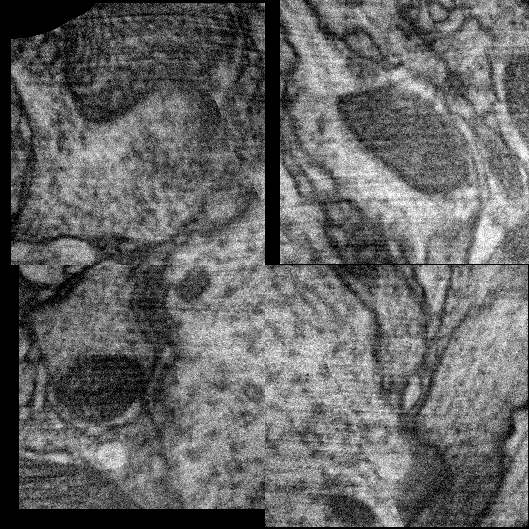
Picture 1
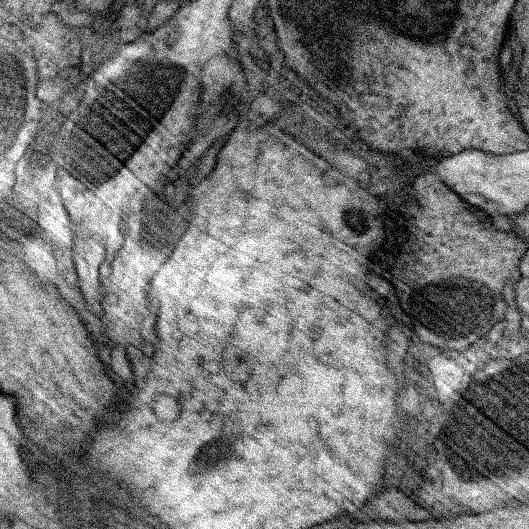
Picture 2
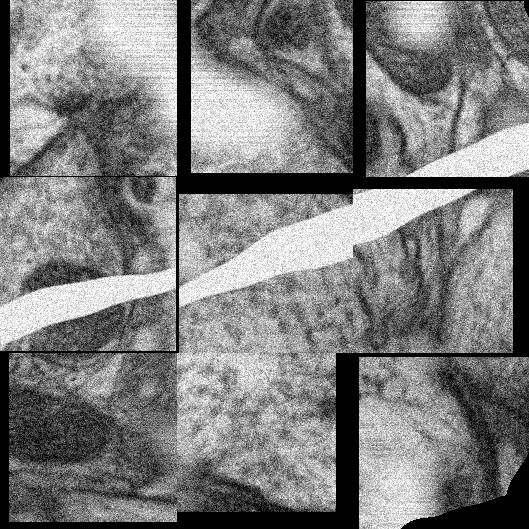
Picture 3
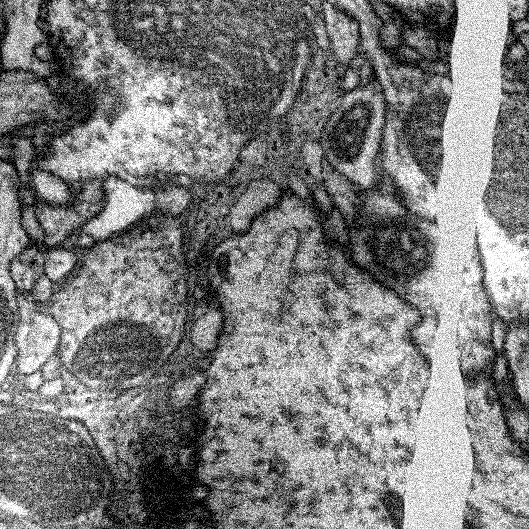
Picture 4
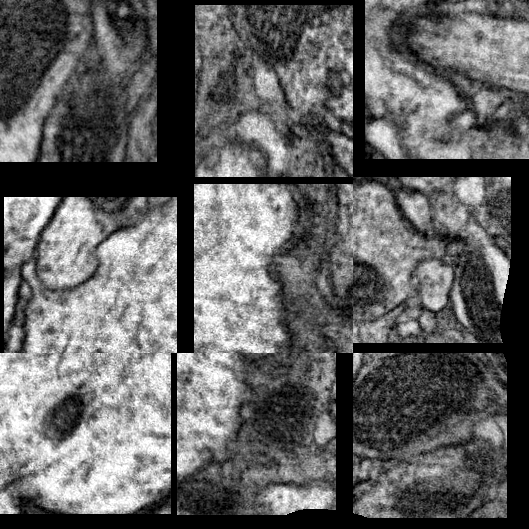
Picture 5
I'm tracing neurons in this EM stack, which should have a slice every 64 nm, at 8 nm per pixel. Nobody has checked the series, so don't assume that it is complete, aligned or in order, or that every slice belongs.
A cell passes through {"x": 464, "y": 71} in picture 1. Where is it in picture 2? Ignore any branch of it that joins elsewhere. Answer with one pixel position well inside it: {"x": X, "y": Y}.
{"x": 56, "y": 48}

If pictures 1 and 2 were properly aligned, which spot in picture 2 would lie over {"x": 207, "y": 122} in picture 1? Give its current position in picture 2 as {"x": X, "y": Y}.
{"x": 326, "y": 37}

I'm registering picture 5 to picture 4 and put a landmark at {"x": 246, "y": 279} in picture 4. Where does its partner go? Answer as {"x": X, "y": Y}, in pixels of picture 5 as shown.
{"x": 263, "y": 223}

